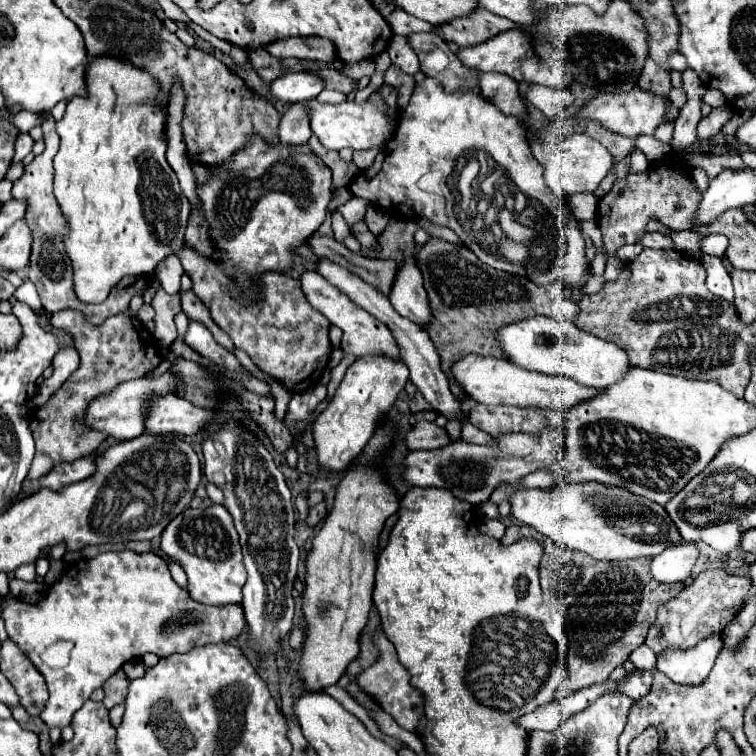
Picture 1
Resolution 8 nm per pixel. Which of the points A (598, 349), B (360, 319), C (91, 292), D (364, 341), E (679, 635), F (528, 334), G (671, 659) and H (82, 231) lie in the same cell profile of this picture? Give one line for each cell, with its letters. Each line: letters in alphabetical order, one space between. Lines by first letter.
A F
B D
C H
E
G

